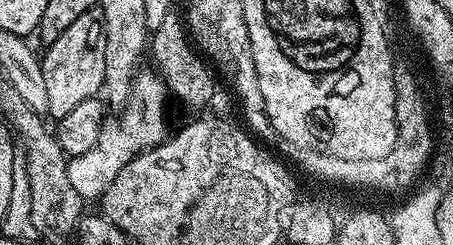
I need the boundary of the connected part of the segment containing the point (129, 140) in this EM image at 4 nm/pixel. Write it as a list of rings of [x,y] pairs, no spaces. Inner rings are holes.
[[[141,70],[132,81],[132,94],[128,96],[128,102],[124,104],[117,119],[105,118],[102,125],[102,133],[98,133],[98,145],[81,155],[69,158],[68,172],[70,173],[70,185],[80,194],[85,201],[99,200],[106,189],[122,173],[122,169],[131,159],[164,142],[169,134],[168,123],[164,120],[164,102],[170,99],[170,92],[165,86],[164,80],[155,70]]]

